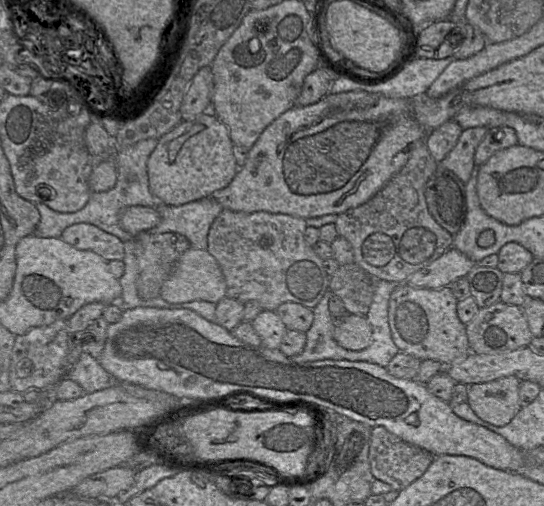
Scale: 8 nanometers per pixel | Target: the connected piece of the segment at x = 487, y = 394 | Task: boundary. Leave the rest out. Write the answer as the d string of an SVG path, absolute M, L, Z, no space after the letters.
M506 376L489 382L469 385L467 403L485 422L495 426L504 426L521 409L520 382L515 376Z

